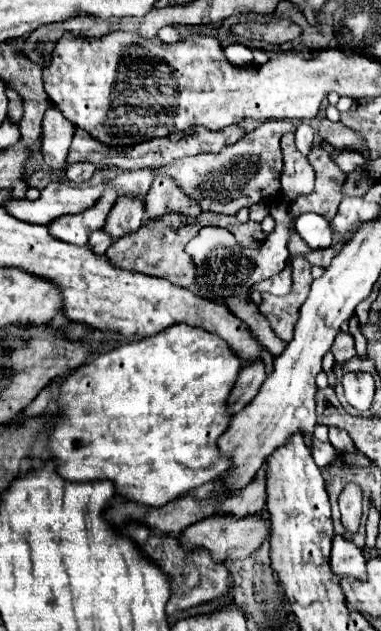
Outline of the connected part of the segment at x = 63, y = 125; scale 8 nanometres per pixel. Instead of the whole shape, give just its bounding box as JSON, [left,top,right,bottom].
[40,106,74,170]

